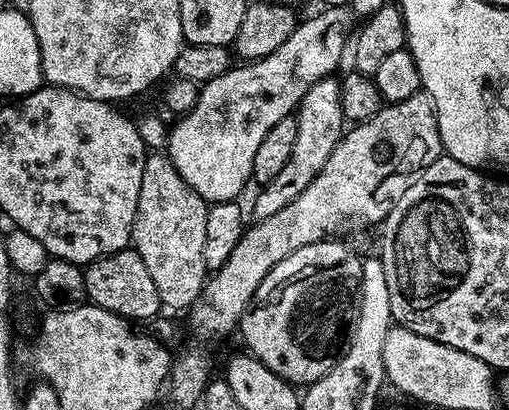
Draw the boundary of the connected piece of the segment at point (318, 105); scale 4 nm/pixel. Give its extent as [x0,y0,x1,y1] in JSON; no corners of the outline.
[252,76,346,220]

